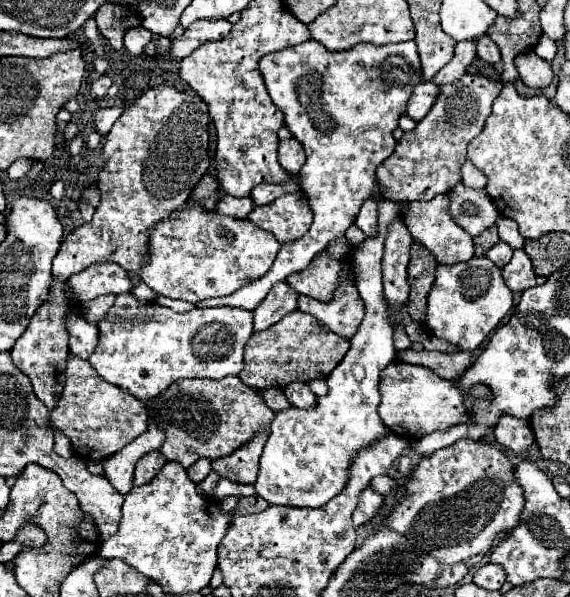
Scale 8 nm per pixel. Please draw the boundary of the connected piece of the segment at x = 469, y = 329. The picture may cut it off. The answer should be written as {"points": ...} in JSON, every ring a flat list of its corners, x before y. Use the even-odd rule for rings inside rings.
{"points":[[474,256,472,260,454,266,438,266,436,280,428,296,426,328,436,338,448,340,460,350,474,352,510,312,512,304,512,290,506,286,502,270,486,256]]}

